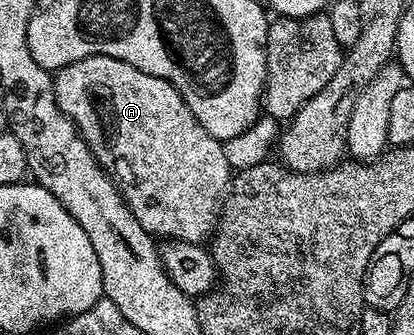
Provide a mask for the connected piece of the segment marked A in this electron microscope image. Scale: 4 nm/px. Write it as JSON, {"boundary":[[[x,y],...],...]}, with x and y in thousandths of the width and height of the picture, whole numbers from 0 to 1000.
{"boundary":[[[268,167],[193,173],[184,185],[157,191],[155,200],[138,206],[128,218],[128,230],[130,290],[145,328],[188,379],[188,397],[198,403],[203,424],[222,448],[232,484],[254,507],[256,522],[283,546],[287,573],[304,597],[304,612],[314,618],[319,639],[329,639],[329,663],[338,663],[338,675],[348,675],[348,687],[365,704],[374,710],[401,704],[391,710],[411,722],[442,716],[464,728],[488,728],[505,719],[527,663],[539,588],[560,549],[560,504],[551,472],[541,472],[536,421],[512,412],[512,400],[502,400],[502,388],[493,388],[493,376],[483,376],[483,364],[473,364],[473,340],[464,340],[464,328],[454,328],[454,316],[440,284],[425,269],[425,257],[415,257],[415,245],[406,245],[396,233],[348,221],[348,209],[329,209],[329,197]]]}

